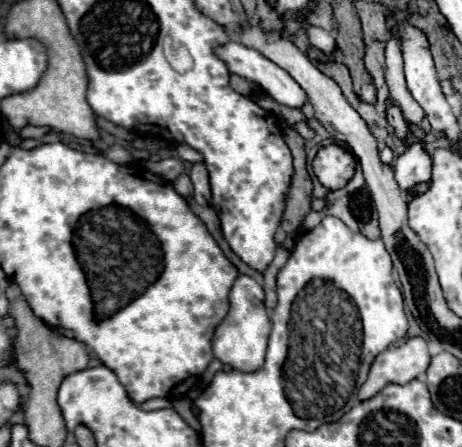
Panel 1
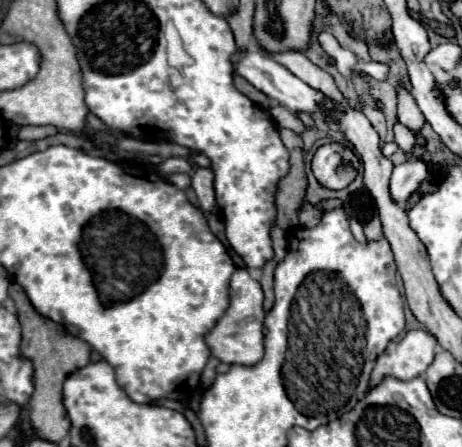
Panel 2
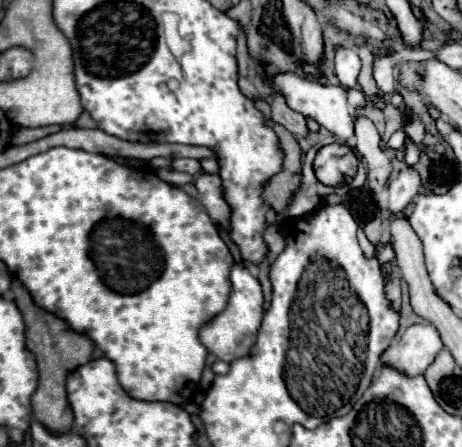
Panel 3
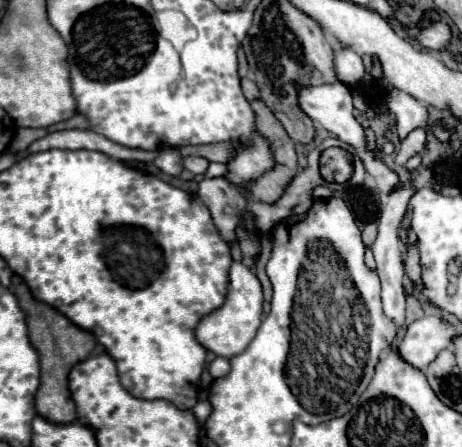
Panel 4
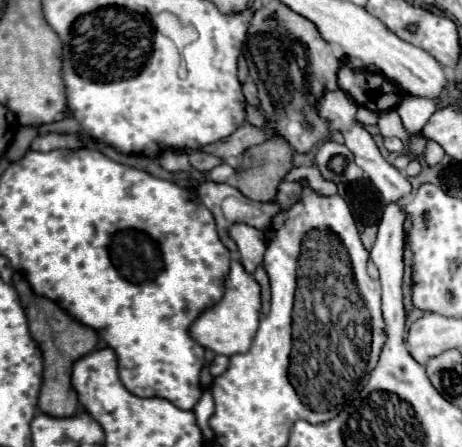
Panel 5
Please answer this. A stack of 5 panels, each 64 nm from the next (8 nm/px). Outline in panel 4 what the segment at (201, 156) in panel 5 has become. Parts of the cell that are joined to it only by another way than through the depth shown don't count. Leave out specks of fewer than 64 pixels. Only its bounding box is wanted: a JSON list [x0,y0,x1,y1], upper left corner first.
[182,158,208,176]

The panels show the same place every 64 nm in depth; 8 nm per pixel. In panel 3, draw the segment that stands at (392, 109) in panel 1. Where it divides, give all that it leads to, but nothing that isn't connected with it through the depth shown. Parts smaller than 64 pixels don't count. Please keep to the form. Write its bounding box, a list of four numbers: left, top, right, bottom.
[404,136,420,166]

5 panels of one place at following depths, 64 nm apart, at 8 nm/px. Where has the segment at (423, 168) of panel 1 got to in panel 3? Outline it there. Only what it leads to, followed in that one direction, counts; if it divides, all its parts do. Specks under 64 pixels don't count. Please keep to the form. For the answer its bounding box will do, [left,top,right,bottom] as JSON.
[375,166,420,212]

